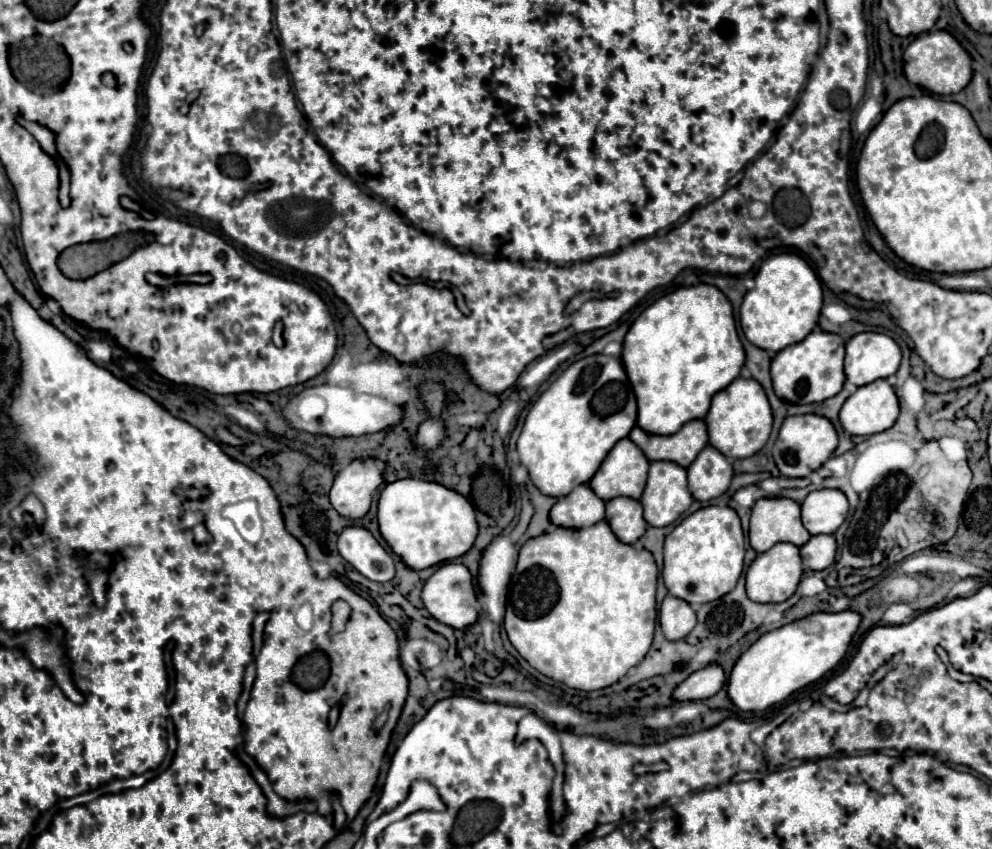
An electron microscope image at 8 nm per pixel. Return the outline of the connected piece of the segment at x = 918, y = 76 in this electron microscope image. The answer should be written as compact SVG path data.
M928 31L918 35L904 51L906 79L936 95L960 93L972 79L972 57L948 31Z

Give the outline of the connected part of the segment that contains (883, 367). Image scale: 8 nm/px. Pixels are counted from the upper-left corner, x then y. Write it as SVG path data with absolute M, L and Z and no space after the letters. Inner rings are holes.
M858 333L846 343L844 373L846 379L862 387L876 379L890 377L898 371L902 351L898 343L882 333Z

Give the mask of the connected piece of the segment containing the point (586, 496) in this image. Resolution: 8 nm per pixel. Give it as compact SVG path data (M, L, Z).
M578 485L572 493L558 497L550 519L560 527L582 529L604 519L604 501L588 485Z

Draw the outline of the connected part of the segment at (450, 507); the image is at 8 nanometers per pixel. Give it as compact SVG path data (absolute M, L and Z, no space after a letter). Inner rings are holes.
M422 479L388 483L378 501L378 523L386 543L412 569L426 569L464 555L478 535L478 523L470 501L440 483Z

